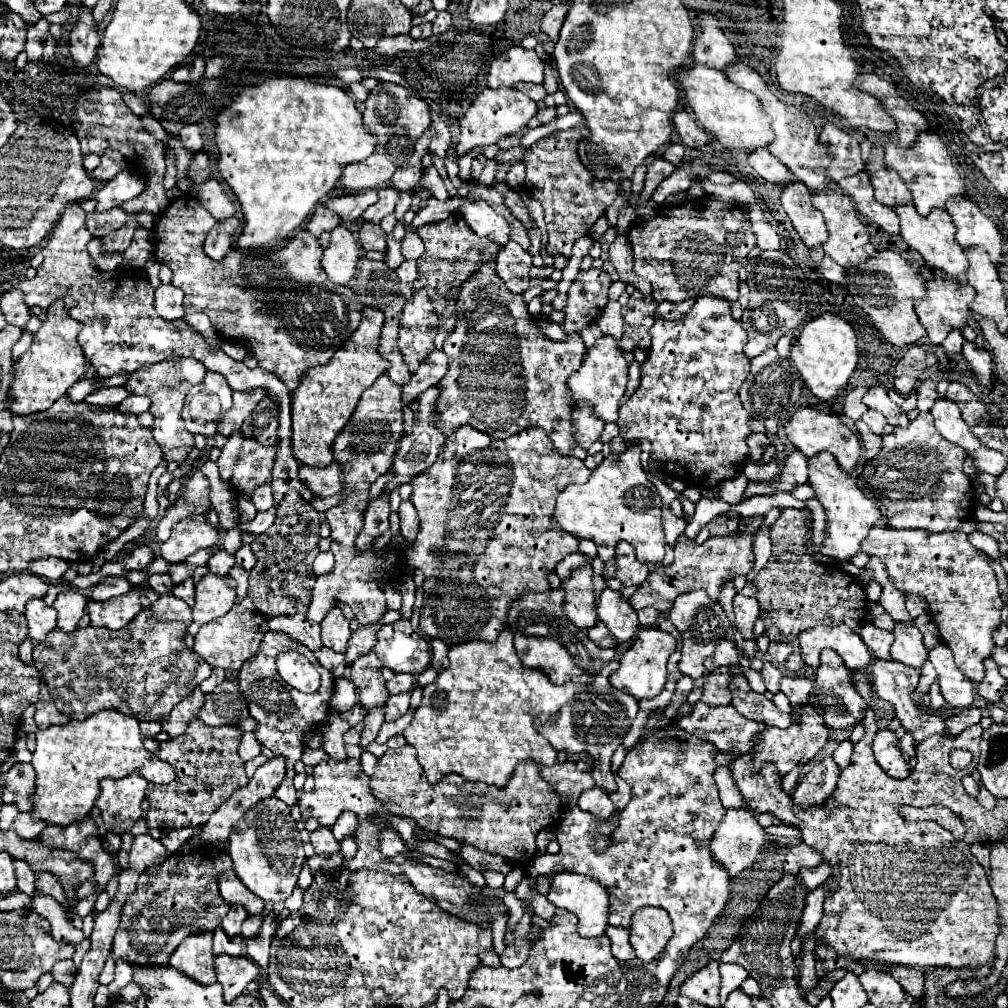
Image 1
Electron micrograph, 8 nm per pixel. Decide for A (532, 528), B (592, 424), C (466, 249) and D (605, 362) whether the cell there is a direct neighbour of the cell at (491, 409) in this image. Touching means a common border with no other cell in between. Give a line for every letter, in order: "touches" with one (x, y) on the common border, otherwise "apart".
A: touches (553, 443)
B: touches (573, 433)
C: touches (458, 296)
D: touches (569, 376)

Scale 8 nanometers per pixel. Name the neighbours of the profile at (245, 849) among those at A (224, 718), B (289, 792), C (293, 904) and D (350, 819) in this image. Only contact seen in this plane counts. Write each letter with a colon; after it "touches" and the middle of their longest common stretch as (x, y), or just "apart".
A: apart
B: touches (282, 801)
C: touches (291, 893)
D: apart

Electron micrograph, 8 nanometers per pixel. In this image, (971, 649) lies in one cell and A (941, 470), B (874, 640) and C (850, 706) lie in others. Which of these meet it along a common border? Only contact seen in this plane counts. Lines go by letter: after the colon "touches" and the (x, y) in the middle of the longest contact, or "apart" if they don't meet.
A: touches (920, 528)
B: apart
C: apart

